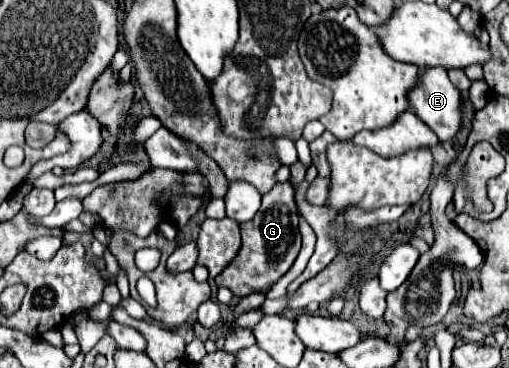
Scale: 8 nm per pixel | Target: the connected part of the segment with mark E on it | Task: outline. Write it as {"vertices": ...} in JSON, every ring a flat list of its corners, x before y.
{"vertices":[[428,67,418,75,418,83,408,91,408,103,414,113,438,135,440,141,448,141,460,127,460,91,450,83,444,67]]}

